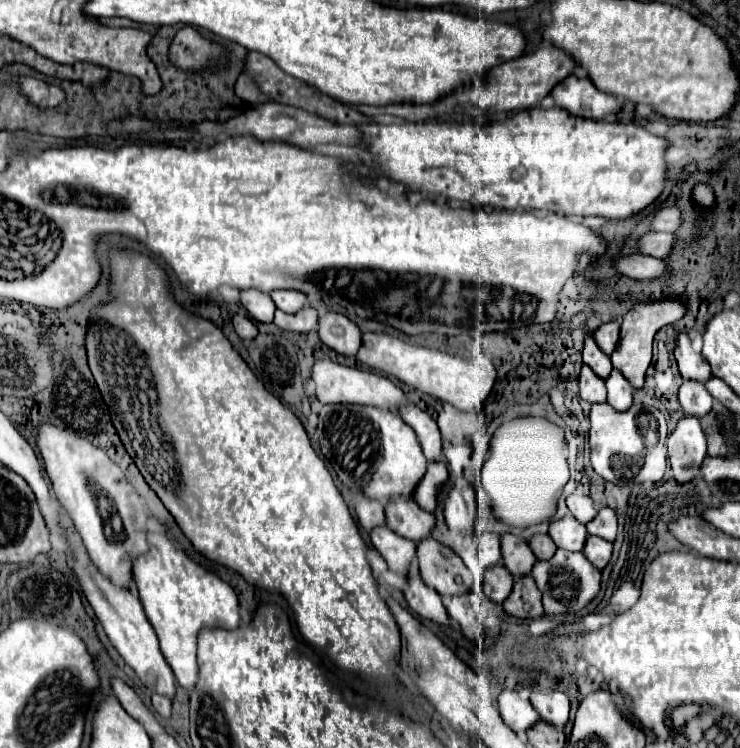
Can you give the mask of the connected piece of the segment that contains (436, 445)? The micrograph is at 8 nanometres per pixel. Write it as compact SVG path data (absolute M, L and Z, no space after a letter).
M415 404L401 408L399 414L415 430L425 458L431 462L433 460L439 462L441 460L441 434L439 434L437 422L423 410L419 410Z

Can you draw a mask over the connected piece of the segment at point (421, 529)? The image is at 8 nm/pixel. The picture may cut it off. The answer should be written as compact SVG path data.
M401 498L401 500L389 500L385 504L385 516L387 524L393 532L399 536L419 542L429 538L433 526L435 526L435 516L421 510L411 498Z

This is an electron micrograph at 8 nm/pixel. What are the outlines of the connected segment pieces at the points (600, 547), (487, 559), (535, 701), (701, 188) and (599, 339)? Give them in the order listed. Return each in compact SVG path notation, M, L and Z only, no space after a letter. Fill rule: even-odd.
M589 536L587 544L585 544L585 550L583 550L583 554L589 558L589 562L597 570L603 570L609 564L611 552L613 552L613 544L609 544L607 540L595 538L595 536Z
M475 534L477 544L479 544L479 562L485 568L497 566L503 562L503 554L501 554L501 542L495 534Z
M553 690L549 694L531 692L531 704L545 722L557 728L563 728L565 722L569 720L569 700L559 690Z
M697 184L697 186L693 188L693 198L695 198L695 202L697 202L699 206L711 206L713 200L715 200L713 190L711 190L709 184Z
M609 322L609 324L599 326L599 328L593 332L593 338L595 338L597 346L599 346L607 356L611 356L611 352L615 350L615 346L617 346L617 342L619 342L619 322Z

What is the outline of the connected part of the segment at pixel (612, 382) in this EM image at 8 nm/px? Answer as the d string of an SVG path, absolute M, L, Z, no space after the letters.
M613 370L607 384L607 402L617 410L617 412L627 412L633 400L633 388L631 384L621 376L621 372Z

